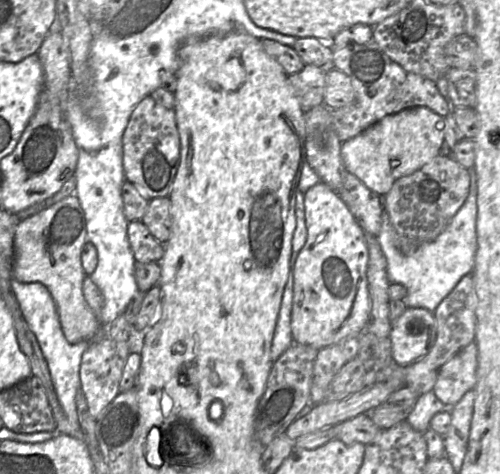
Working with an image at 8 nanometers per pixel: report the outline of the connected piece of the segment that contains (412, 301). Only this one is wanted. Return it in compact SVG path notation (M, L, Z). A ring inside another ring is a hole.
M474 167L468 170L470 189L462 207L434 241L423 244L411 255L403 255L396 248L394 228L389 213L383 206L385 196L380 196L382 223L377 239L387 261L387 276L390 283L401 284L407 290L407 295L401 300L408 308L425 308L434 313L460 279L473 271L477 251L477 176Z

